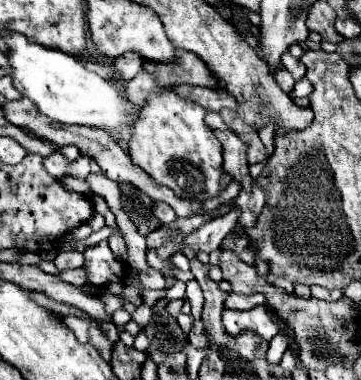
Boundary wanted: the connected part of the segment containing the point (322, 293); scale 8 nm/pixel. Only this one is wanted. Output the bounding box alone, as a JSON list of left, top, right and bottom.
[311,286,343,302]

